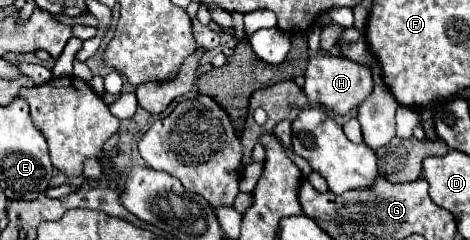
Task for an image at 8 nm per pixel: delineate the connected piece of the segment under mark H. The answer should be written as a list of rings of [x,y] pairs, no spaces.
[[[315,26],[309,32],[309,66],[305,70],[305,84],[303,90],[307,94],[307,100],[311,104],[319,104],[333,114],[347,114],[349,110],[357,108],[371,92],[373,92],[373,80],[371,70],[367,66],[359,66],[357,62],[351,62],[347,58],[335,58],[335,56],[323,56],[319,54],[319,34],[321,28]]]

